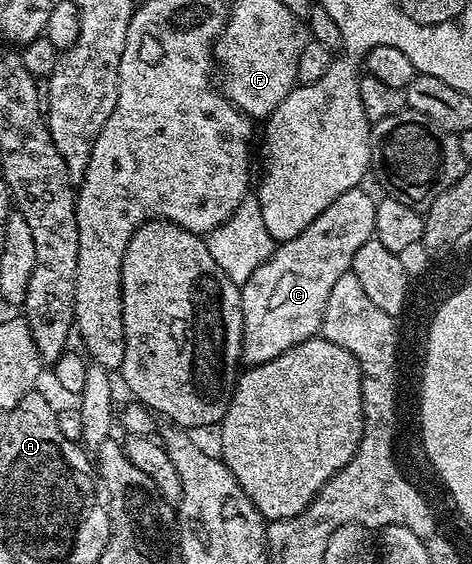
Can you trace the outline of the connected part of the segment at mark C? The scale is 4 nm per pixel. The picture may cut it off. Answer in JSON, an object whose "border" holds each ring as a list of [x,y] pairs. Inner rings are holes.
{"border":[[[364,186],[352,187],[347,193],[335,197],[335,201],[331,201],[331,205],[327,205],[327,209],[323,209],[323,213],[319,213],[319,217],[315,217],[315,221],[311,221],[311,225],[307,225],[299,237],[278,242],[269,259],[263,261],[263,265],[259,265],[245,283],[240,284],[243,309],[241,357],[246,364],[271,361],[320,332],[327,297],[331,297],[331,285],[335,285],[343,273],[351,270],[359,245],[374,238],[377,199],[369,196],[365,190]]]}

